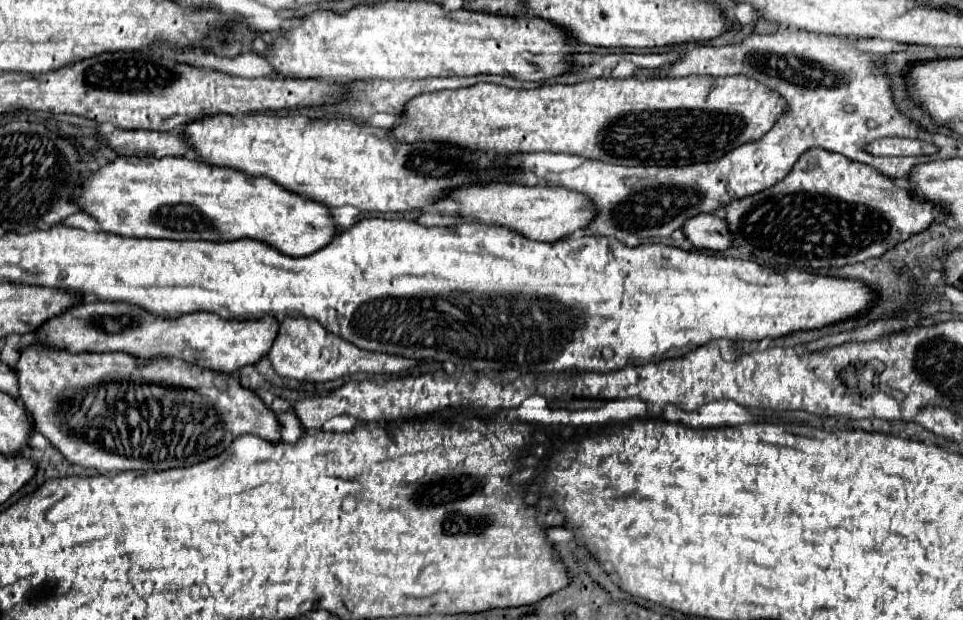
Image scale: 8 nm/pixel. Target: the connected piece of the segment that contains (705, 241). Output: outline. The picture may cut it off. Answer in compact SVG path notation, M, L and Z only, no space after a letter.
M701 214L689 218L683 226L683 232L693 242L695 248L723 252L733 246L727 222L717 214Z

